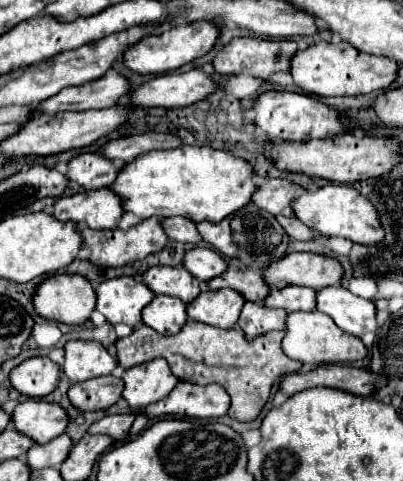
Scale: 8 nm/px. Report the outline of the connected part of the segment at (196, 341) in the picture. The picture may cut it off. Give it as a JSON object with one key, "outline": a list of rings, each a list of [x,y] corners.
{"outline":[[[187,321],[177,335],[159,335],[147,325],[133,329],[131,335],[117,339],[117,363],[121,369],[129,369],[147,363],[155,357],[165,357],[173,375],[187,383],[221,383],[231,397],[229,415],[237,421],[255,419],[269,391],[277,379],[301,369],[301,363],[289,359],[281,349],[283,331],[269,331],[253,341],[247,341],[239,329],[217,329],[205,323]]]}

